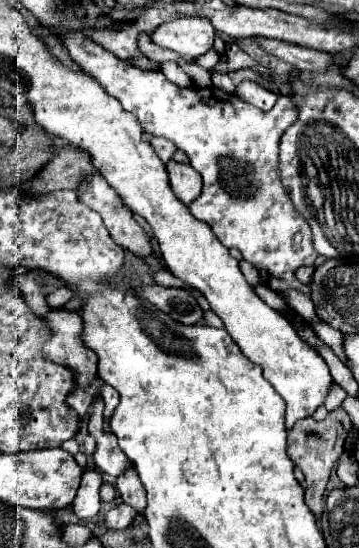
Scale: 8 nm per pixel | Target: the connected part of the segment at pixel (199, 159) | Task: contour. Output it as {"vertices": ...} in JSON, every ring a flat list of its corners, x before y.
{"vertices":[[78,32,62,34,62,42,68,48,70,58,84,72,92,74,110,96,118,98,122,102,124,110,132,112,138,118,138,122,142,124,146,134,170,138,172,142,176,142,176,146,180,150,184,150,188,154,190,166,196,172,200,172,200,176,204,180,200,198,196,198,188,206,190,214,194,214,194,218,210,224,214,234,226,248,238,248,242,252,244,260,248,260,250,264,254,264,260,270,262,278,266,278,270,282,274,280,276,284,272,288,276,292,296,288,296,290,308,294,310,292,308,286,300,284,294,278,294,272,300,266,312,266,316,262,318,254,310,242,310,228,306,226,306,220,294,210,294,206,290,206,290,196,286,194,286,190,282,190,282,184,278,184,278,174,276,174,280,138,282,138,284,130,290,124,294,124,298,118,294,102,288,96,280,96,276,100,274,108,264,112,264,110,258,110,256,106,240,100,236,94,226,94,224,90,218,90,212,86,210,88,194,88,194,86,178,88,168,78,164,78,162,72,138,70,138,68,114,58,114,54,104,50,100,44,88,40,84,34,78,34]]}

